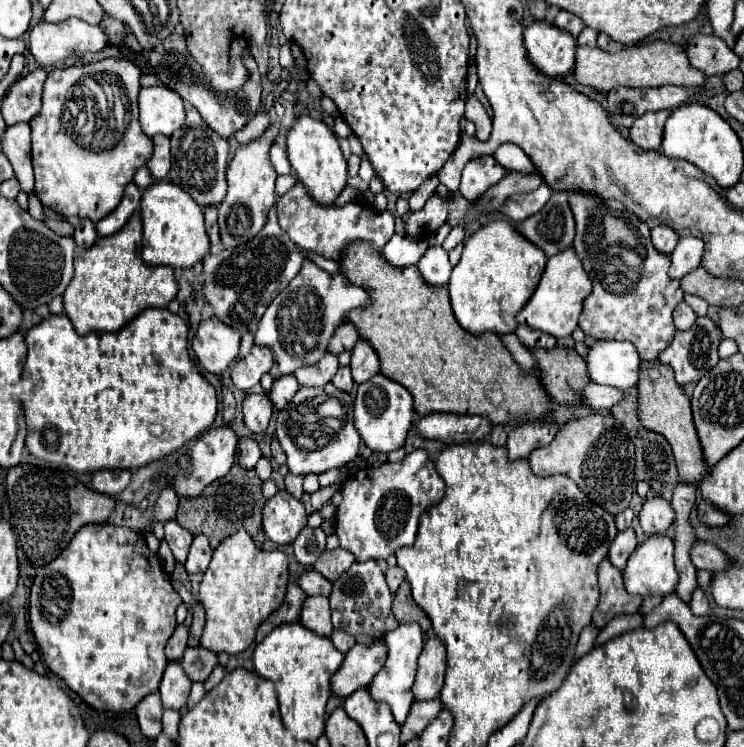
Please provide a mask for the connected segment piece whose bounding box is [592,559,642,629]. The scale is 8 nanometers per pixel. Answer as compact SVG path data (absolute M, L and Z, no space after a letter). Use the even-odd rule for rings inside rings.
M604 559L600 563L598 581L600 581L600 601L598 601L600 615L592 615L592 625L596 629L604 629L620 613L636 613L640 609L642 597L630 595L624 589L622 573L610 563L610 559Z

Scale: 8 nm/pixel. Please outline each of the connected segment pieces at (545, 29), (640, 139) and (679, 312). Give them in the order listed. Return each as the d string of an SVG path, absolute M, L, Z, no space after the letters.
M532 21L524 31L524 41L530 61L544 73L562 77L574 69L576 39L546 21Z
M662 109L638 117L638 121L634 121L634 125L630 127L630 139L642 149L658 151L664 135L664 123L670 117L670 113L672 109Z
M680 303L680 305L674 309L674 327L676 327L678 331L690 329L694 321L696 321L696 313L694 313L686 303Z

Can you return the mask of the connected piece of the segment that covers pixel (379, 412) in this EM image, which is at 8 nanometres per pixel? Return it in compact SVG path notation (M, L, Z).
M376 373L366 383L358 385L354 401L354 425L358 427L360 437L372 451L388 453L404 445L404 439L412 427L412 417L414 417L412 403L414 401L410 391L406 391L406 387L402 387L398 381L384 377L382 373Z

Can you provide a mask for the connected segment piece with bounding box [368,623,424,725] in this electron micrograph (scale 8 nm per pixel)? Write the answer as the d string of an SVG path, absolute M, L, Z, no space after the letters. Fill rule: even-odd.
M402 623L394 631L384 635L384 643L386 643L386 661L384 661L384 667L376 673L368 691L374 701L388 703L394 719L402 725L410 711L410 705L414 703L412 683L414 683L414 675L416 675L416 659L424 647L424 637L422 637L418 623Z

